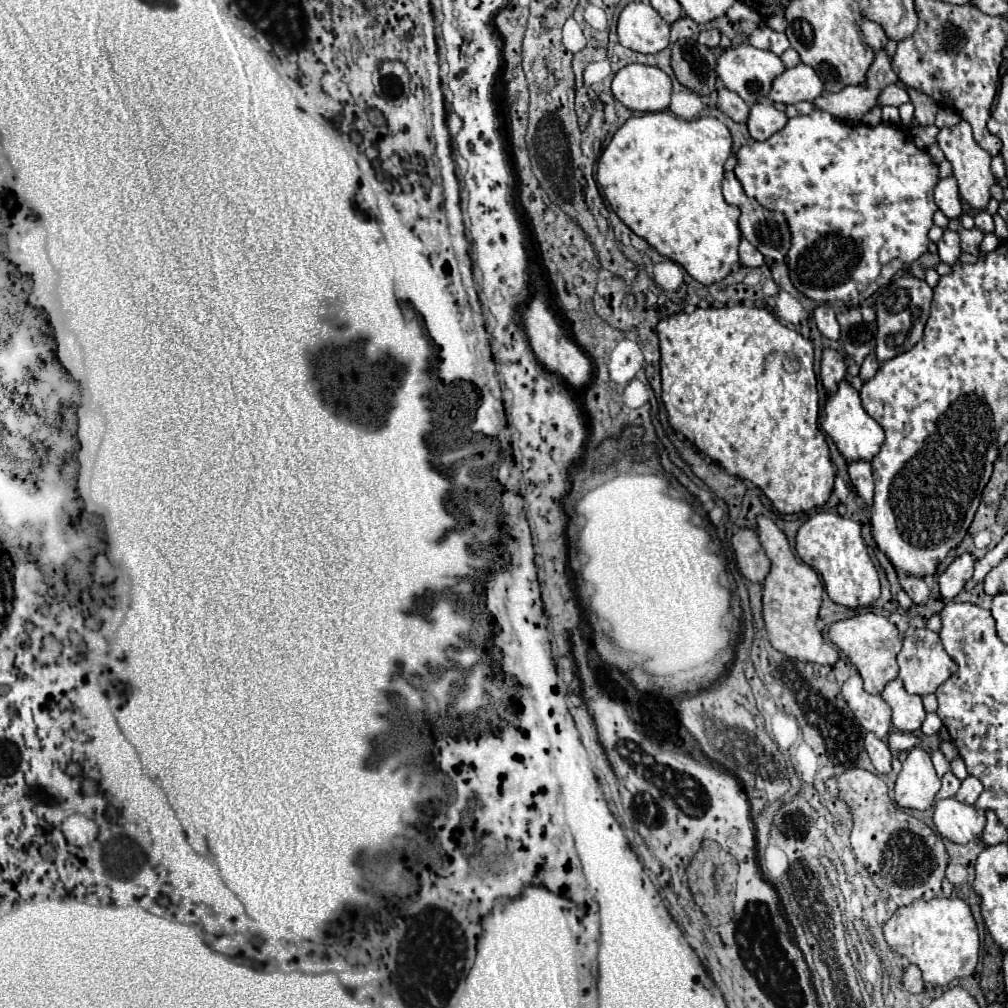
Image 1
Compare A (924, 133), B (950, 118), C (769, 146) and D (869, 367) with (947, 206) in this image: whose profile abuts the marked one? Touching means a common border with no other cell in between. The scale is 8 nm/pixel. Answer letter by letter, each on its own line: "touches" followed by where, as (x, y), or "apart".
A: apart
B: apart
C: touches (933, 196)
D: apart

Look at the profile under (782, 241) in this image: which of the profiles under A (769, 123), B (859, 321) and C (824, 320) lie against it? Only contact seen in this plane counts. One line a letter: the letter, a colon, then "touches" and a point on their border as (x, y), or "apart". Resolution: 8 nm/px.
A: apart
B: apart
C: apart

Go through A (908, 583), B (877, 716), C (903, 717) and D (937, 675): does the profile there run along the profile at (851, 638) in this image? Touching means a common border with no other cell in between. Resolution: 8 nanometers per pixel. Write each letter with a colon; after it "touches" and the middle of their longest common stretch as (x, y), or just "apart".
A: apart
B: touches (865, 689)
C: touches (887, 683)
D: touches (896, 658)

